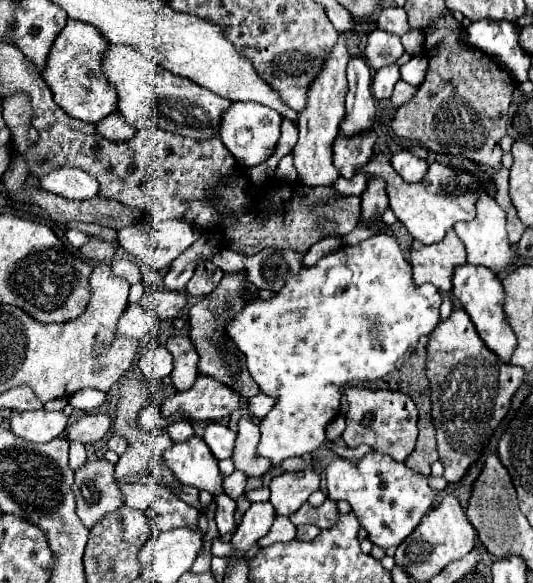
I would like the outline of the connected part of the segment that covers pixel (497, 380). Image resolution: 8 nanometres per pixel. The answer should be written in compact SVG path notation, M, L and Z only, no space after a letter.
M453 310L451 316L431 332L427 376L431 382L439 460L445 466L443 478L447 482L459 482L509 410L513 394L505 392L505 364L481 342L469 314L465 310Z

